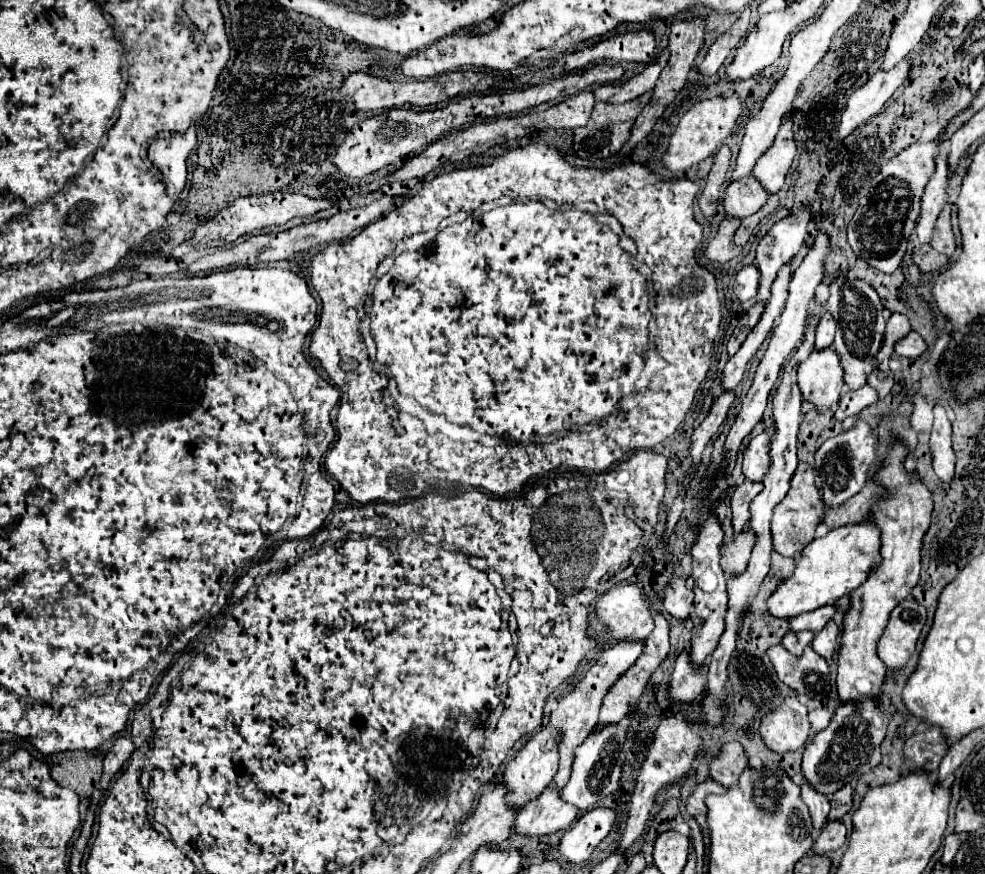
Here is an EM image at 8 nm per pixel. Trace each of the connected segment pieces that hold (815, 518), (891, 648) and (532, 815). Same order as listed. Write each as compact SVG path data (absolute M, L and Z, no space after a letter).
M800 463L794 477L792 477L792 483L790 483L790 491L788 495L784 497L784 501L774 509L774 517L772 517L772 541L774 541L774 549L780 553L780 555L786 555L786 557L792 557L792 559L798 559L802 549L814 539L814 531L816 527L822 523L824 519L824 501L822 501L822 495L814 483L814 469L806 463Z
M910 599L902 601L890 615L888 627L878 641L878 657L892 671L906 667L916 651L922 627L926 623L926 607Z
M550 783L536 799L528 801L516 819L516 831L528 837L550 835L568 829L578 819L580 809L562 801L560 791Z

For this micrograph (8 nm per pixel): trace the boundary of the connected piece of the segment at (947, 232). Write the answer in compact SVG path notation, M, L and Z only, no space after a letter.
M946 205L942 209L942 215L938 217L934 237L930 243L938 253L944 253L948 257L952 257L956 251L956 239L954 239L954 231L952 231L952 223L950 223L950 213L952 213L952 207Z

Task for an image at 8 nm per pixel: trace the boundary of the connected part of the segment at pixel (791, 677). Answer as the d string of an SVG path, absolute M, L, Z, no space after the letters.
M788 631L782 639L782 645L786 647L770 647L766 651L766 655L770 657L776 673L778 673L778 679L782 683L786 683L788 687L792 687L798 695L808 695L808 697L822 697L822 695L828 695L830 691L830 669L826 665L826 661L812 649L808 647L810 641L814 639L814 633L810 631L802 631L802 633L794 633L794 631Z

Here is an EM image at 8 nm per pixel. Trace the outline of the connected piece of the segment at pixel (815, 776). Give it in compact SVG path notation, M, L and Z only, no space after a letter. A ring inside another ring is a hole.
M866 699L866 703L842 703L830 725L820 731L810 743L806 743L804 749L804 761L802 761L802 773L808 781L810 787L802 787L802 801L808 805L812 823L816 831L822 831L828 823L828 813L830 813L830 803L826 795L836 793L840 787L852 781L854 775L860 775L864 767L868 771L880 763L880 743L886 735L888 719L880 711L878 701ZM818 793L822 795L818 795Z

